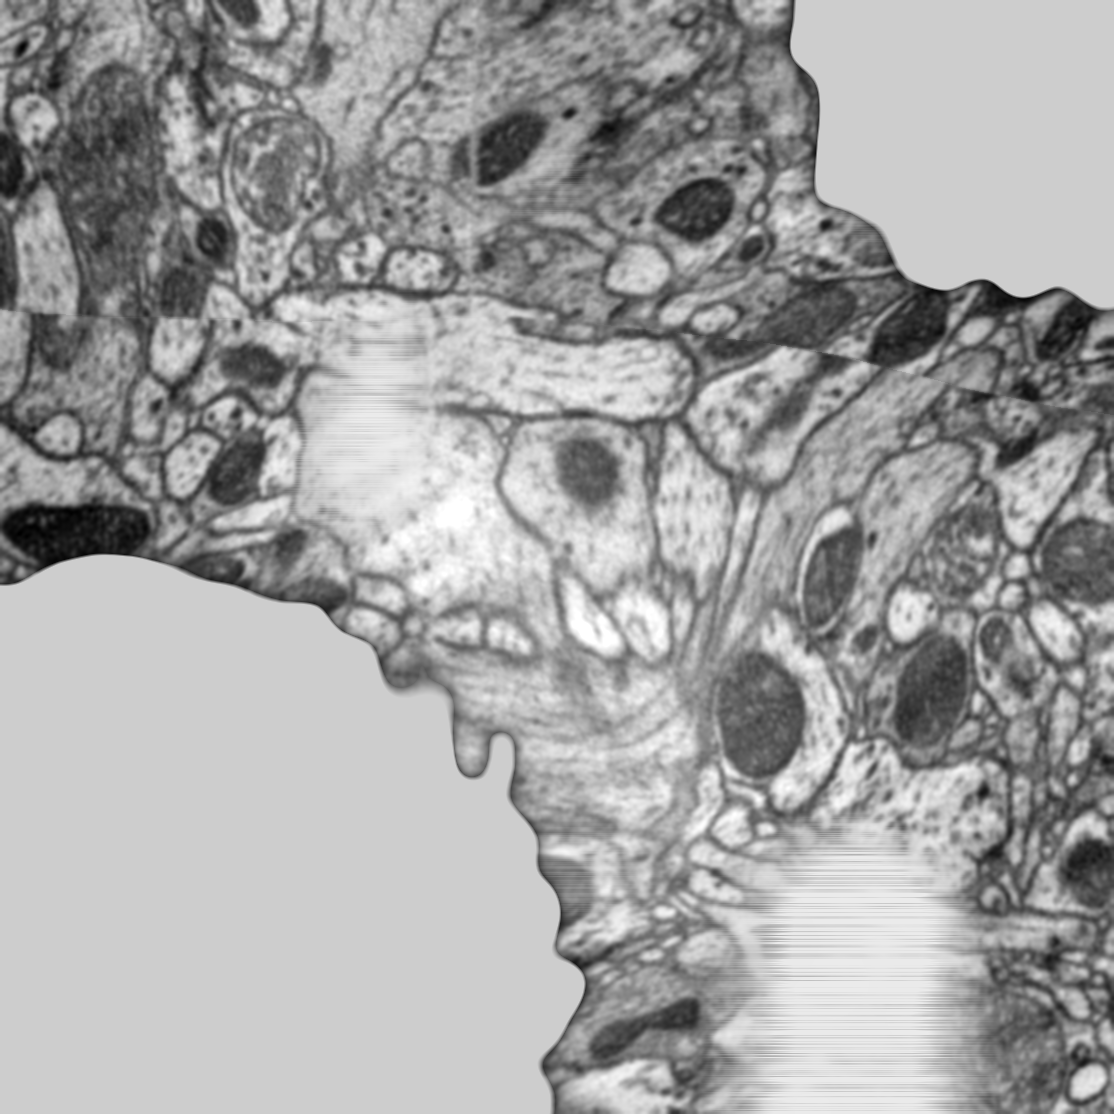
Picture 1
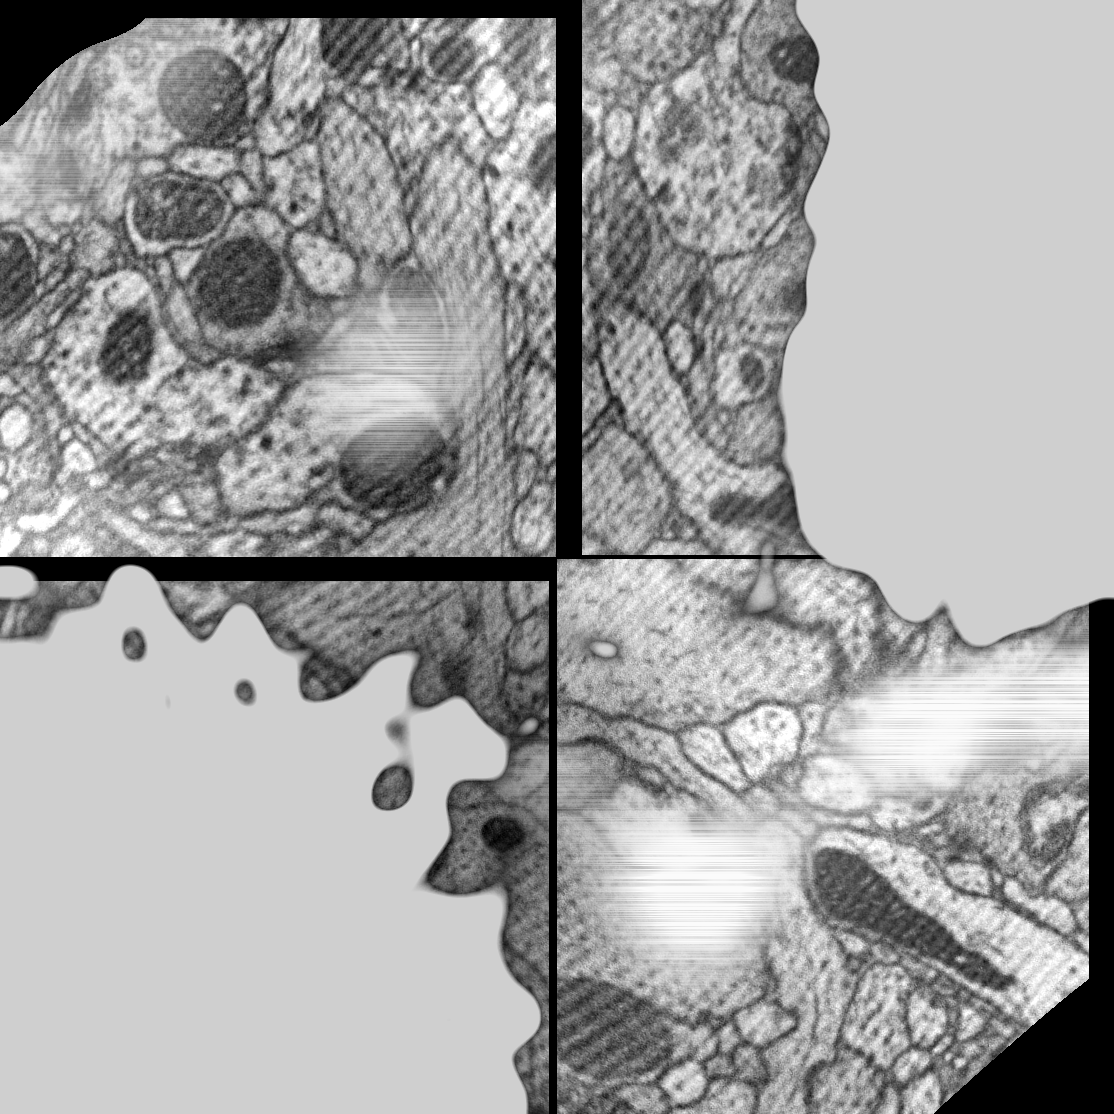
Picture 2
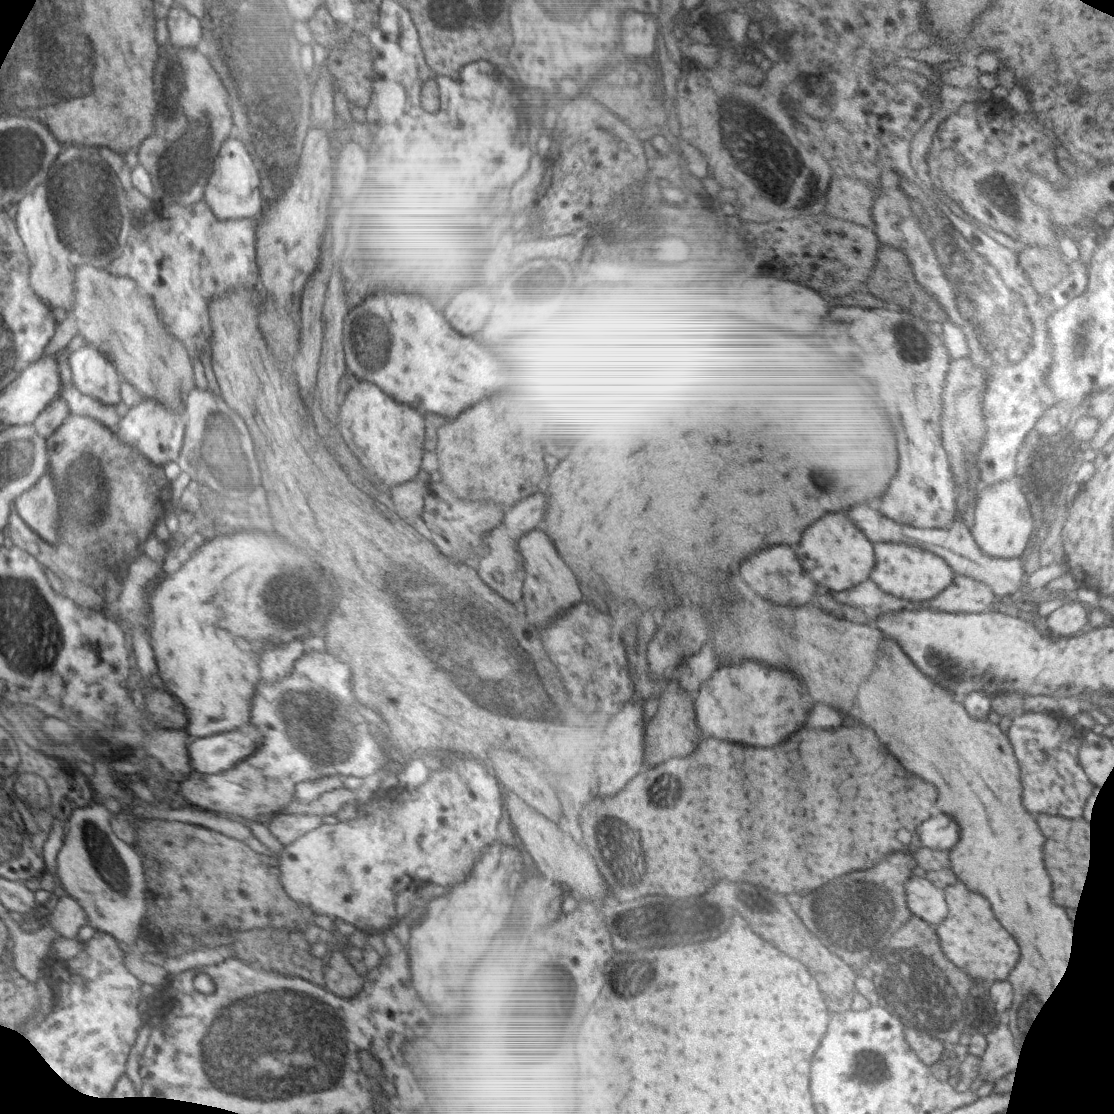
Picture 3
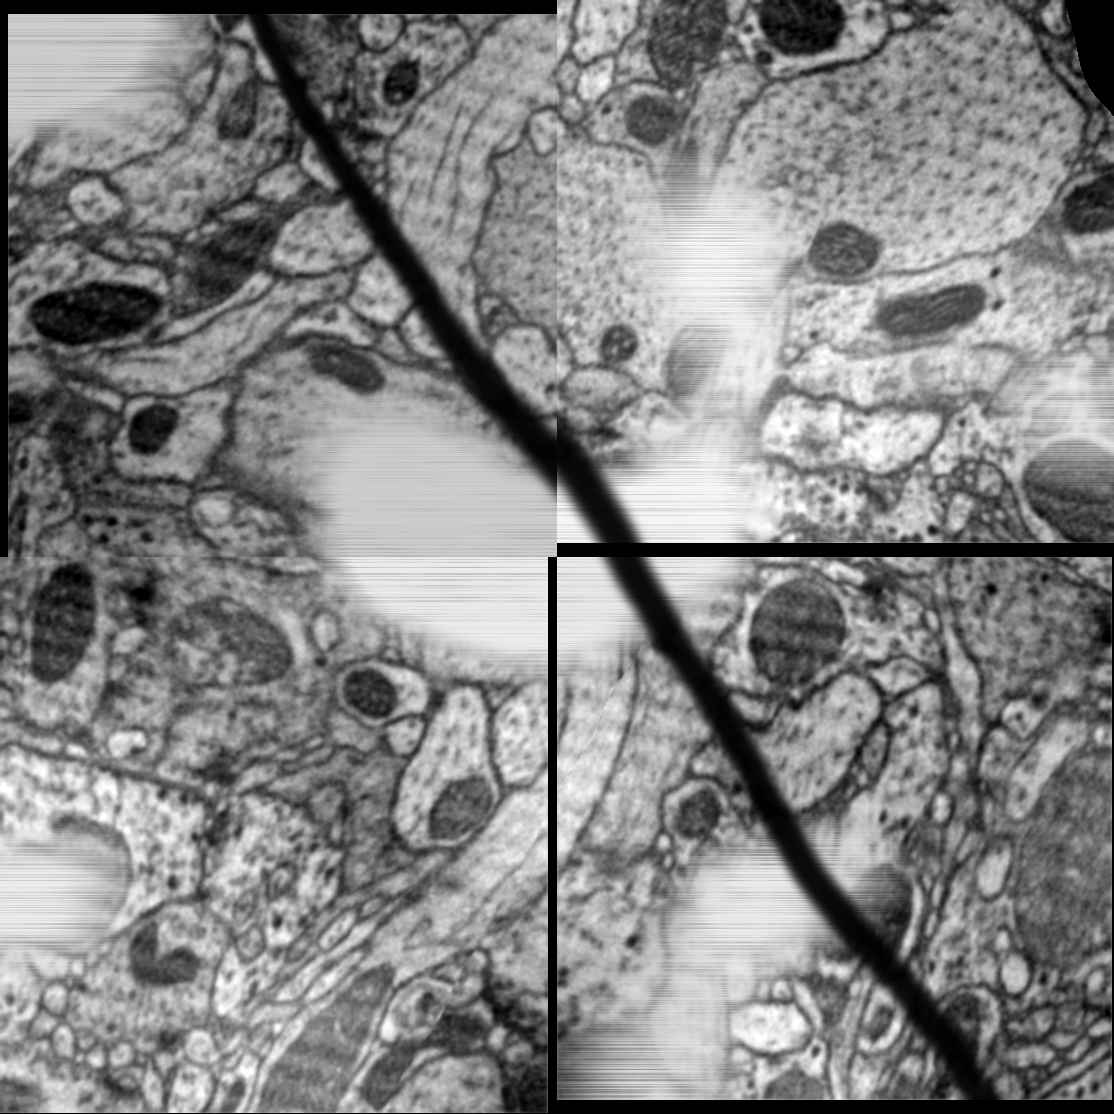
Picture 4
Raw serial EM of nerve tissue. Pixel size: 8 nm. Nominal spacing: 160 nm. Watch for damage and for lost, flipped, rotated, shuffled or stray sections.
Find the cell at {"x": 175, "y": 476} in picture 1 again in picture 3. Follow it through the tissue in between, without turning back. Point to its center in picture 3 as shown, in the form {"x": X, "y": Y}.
{"x": 904, "y": 570}

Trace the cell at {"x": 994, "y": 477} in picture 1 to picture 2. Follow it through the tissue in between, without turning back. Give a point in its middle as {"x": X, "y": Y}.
{"x": 343, "y": 28}

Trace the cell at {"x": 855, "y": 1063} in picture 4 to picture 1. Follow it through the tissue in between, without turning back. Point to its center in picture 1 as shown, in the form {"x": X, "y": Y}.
{"x": 1066, "y": 713}

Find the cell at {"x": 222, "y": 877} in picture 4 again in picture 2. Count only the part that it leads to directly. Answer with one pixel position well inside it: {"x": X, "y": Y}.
{"x": 717, "y": 169}

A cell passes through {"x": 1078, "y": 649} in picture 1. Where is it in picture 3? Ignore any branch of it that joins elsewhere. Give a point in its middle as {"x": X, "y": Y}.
{"x": 28, "y": 390}

